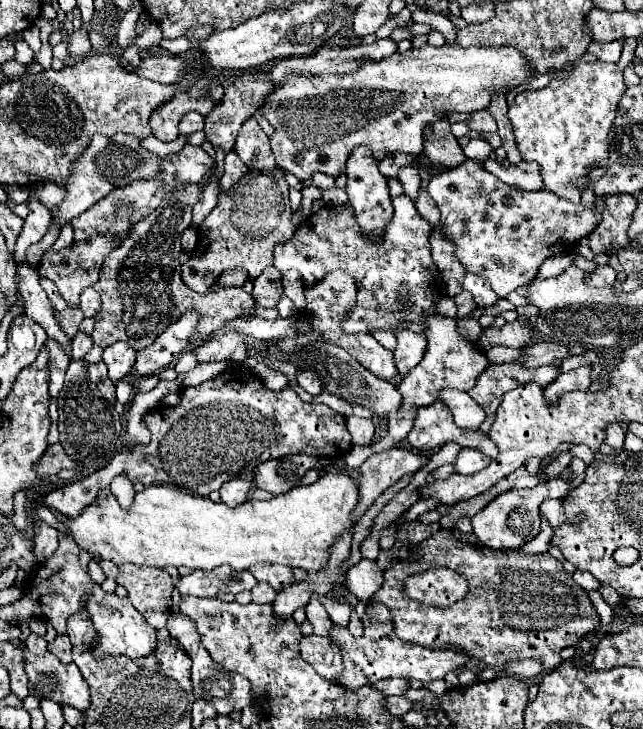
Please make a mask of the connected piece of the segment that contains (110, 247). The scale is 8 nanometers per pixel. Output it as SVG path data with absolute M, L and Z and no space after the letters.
M96 235L96 237L90 237L88 241L74 241L72 245L60 249L60 251L54 251L54 249L48 249L42 259L40 259L40 275L42 277L48 277L48 279L54 279L60 295L72 303L72 305L78 305L78 297L82 293L84 287L90 287L94 283L98 283L98 275L100 275L100 267L102 267L102 261L106 259L106 255L110 255L110 251L114 251L116 247L120 247L120 241L118 235Z

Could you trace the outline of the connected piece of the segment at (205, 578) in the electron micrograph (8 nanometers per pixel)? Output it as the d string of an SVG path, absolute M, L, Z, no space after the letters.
M216 567L212 571L196 569L186 577L178 577L176 589L182 595L194 597L218 597L218 593L240 593L250 591L258 581L250 571L234 571L232 567Z

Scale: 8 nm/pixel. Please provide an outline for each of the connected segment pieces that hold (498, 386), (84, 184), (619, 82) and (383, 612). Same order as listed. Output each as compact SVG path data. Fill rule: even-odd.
M502 363L502 365L488 365L476 379L470 397L486 411L486 417L494 419L498 405L502 403L502 395L512 391L522 383L538 383L546 387L560 375L560 369L554 365L526 369L516 363Z
M116 133L112 137L94 135L88 149L84 151L84 155L80 159L76 159L76 163L72 167L72 177L68 179L68 183L56 181L58 185L66 187L66 197L52 211L52 215L54 215L54 219L58 219L64 225L70 219L82 215L94 203L98 203L98 199L106 197L114 187L118 187L118 185L122 187L122 185L138 181L138 179L154 179L154 175L158 175L158 171L162 171L162 159L156 153L144 149L140 145L138 137L122 135L122 133Z
M596 61L576 65L568 79L554 79L544 89L516 95L514 103L508 107L516 147L524 161L540 165L542 181L548 191L570 203L580 203L582 189L574 181L588 177L592 165L608 157L608 133L624 91L622 69L616 63Z
M368 603L366 613L362 617L364 623L364 635L362 637L352 637L348 629L338 629L336 625L332 627L332 637L338 641L342 647L342 661L344 661L344 671L340 677L342 687L358 689L368 683L376 683L380 679L388 677L402 677L402 679L418 679L422 683L430 683L434 679L442 679L448 671L454 671L458 667L464 667L468 661L466 655L460 655L456 649L426 649L414 643L406 643L396 637L392 631L392 619L390 611L382 603Z

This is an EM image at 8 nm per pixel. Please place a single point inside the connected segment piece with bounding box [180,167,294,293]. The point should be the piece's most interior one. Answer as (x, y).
(255, 214)

